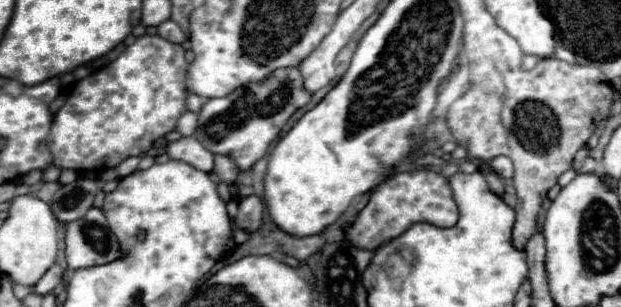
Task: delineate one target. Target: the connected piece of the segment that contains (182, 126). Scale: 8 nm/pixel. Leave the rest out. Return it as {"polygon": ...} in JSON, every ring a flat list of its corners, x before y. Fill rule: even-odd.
{"polygon":[[191,111,183,113,183,115,179,117,179,121,177,121,177,131,179,131,183,137,189,137,189,135,195,133,195,129,197,129,197,115,191,113]]}

